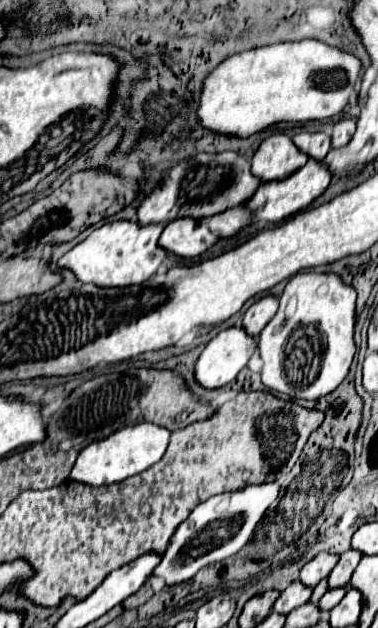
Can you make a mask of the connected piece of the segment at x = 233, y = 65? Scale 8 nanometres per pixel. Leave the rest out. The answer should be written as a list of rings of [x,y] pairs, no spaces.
[[[316,39],[274,43],[228,57],[202,87],[198,117],[206,129],[248,137],[282,121],[328,119],[340,113],[360,85],[362,61]]]

